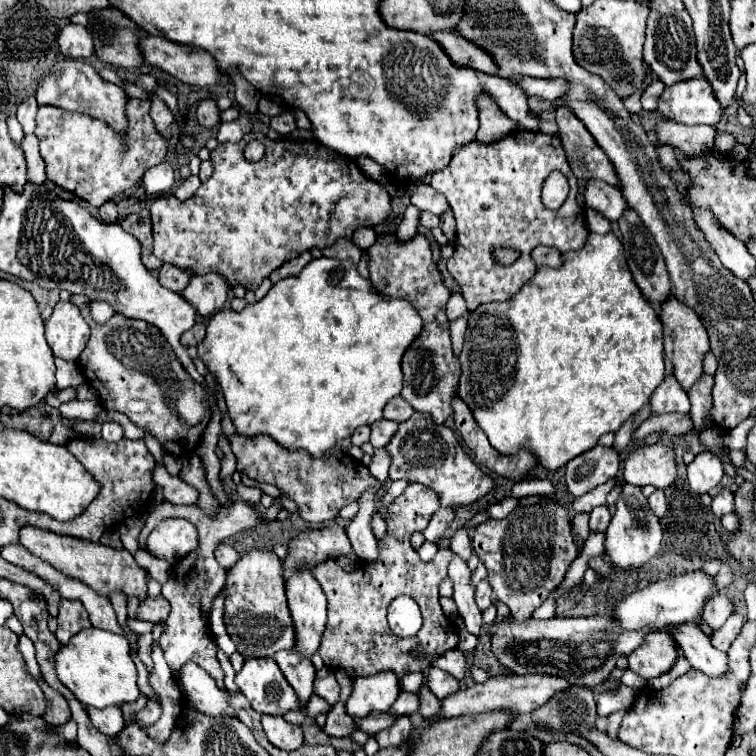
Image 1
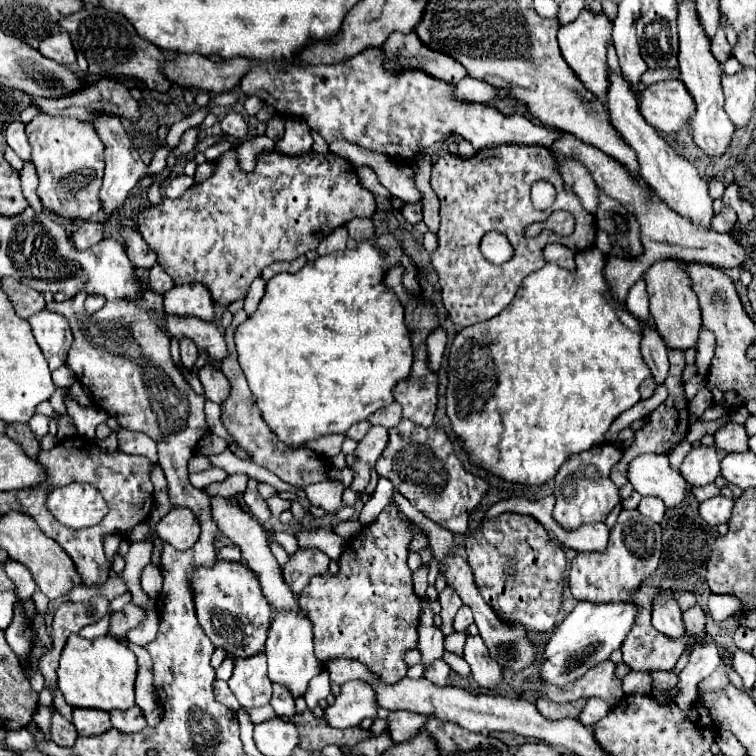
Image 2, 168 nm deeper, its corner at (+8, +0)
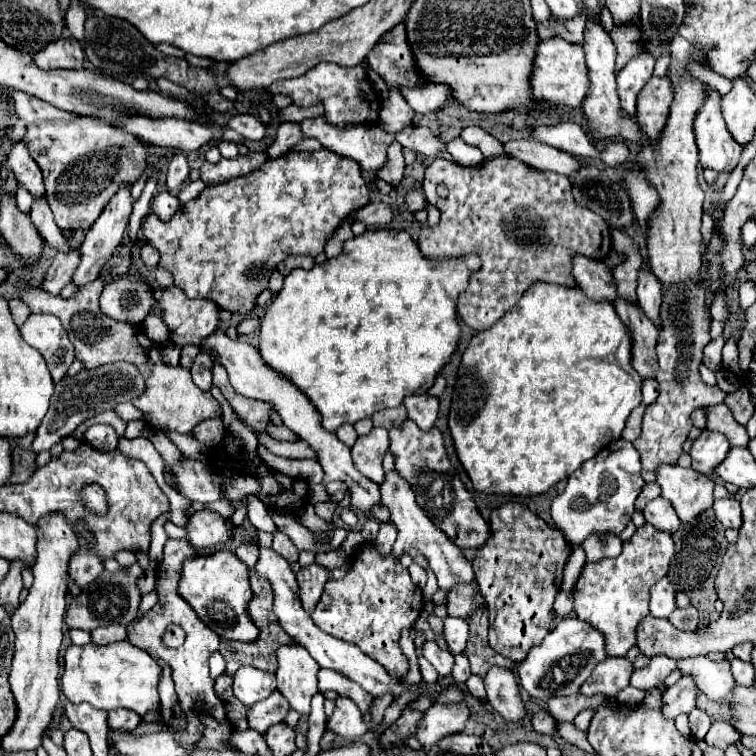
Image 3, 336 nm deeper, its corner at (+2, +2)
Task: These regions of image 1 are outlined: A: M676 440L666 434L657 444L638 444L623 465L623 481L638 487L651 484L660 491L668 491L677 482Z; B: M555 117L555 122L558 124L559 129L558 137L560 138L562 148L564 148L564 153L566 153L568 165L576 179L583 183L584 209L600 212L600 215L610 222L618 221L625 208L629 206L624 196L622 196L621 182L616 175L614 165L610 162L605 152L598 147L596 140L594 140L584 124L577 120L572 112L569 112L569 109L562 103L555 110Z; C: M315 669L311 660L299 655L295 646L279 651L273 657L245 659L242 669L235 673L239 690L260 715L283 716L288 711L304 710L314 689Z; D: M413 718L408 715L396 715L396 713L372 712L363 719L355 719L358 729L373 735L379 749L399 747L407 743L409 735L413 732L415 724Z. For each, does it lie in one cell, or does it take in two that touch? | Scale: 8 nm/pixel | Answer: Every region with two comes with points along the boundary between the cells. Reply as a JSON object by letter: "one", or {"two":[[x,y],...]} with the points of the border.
{"A":"one","B":{"two":[[583,183],[587,179],[595,178],[601,179],[620,189]]},"C":{"two":[[273,657],[273,660],[295,694],[296,701],[301,709]]},"D":{"two":[[399,715],[389,727],[385,727],[373,735]]}}

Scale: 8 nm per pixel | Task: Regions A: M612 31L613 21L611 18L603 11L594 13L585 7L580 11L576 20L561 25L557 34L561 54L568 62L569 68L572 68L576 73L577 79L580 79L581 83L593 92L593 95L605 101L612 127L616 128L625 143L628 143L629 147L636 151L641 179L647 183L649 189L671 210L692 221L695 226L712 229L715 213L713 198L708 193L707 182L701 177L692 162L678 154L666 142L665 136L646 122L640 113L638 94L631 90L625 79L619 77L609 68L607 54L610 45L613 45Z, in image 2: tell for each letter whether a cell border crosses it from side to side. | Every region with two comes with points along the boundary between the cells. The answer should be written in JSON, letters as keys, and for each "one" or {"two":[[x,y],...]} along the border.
{"A":{"two":[[611,70],[607,94],[604,100]]}}

